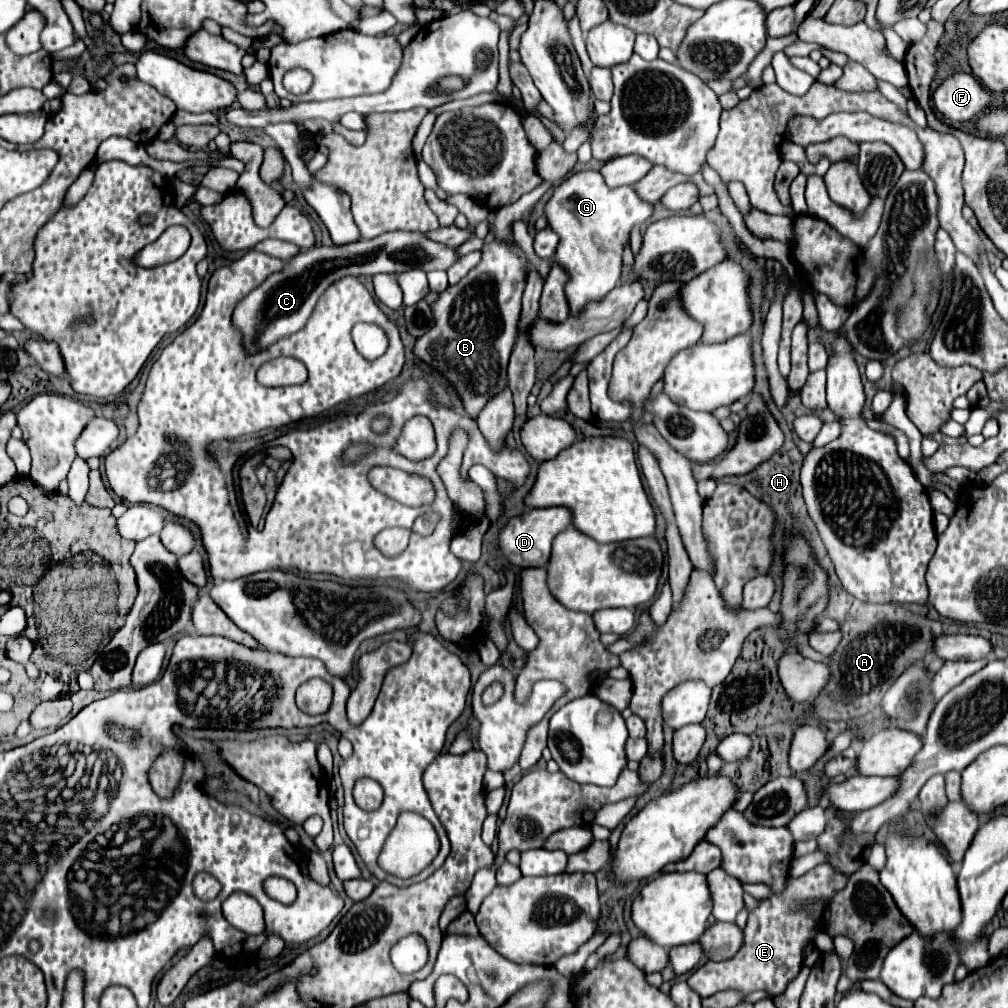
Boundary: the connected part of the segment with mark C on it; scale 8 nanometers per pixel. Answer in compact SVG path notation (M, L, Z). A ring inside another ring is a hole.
M388 231L376 239L360 239L348 245L314 245L300 251L284 263L284 267L272 273L256 291L250 291L234 309L232 323L240 331L244 351L248 355L260 353L284 337L304 329L312 311L324 295L324 291L346 275L378 275L378 273L404 273L412 269L434 271L450 269L458 261L458 251L444 243L432 241L422 231Z

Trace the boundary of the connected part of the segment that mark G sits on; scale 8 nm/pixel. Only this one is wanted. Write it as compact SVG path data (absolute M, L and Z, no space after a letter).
M578 171L570 175L566 181L562 181L556 189L550 201L546 203L546 217L552 231L560 235L560 247L554 255L554 259L568 271L570 281L566 283L566 295L570 303L570 313L580 311L588 299L602 299L608 291L612 291L618 285L620 271L622 271L622 255L626 245L630 243L630 233L634 225L646 223L654 215L654 205L650 201L644 201L638 197L634 187L608 187L604 177L598 171Z

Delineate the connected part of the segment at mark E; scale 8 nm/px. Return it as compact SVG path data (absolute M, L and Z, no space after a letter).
M828 863L814 867L802 877L792 877L792 885L788 885L788 891L784 891L784 895L770 895L758 905L758 909L748 915L748 923L744 927L744 947L728 961L708 961L698 967L690 975L688 985L702 999L724 989L740 989L744 993L764 989L774 997L780 995L786 989L788 981L798 975L802 967L804 949L812 945L816 933L822 931L820 923L808 911L804 911L802 905L814 899L820 899L820 903L828 905L836 891L842 891L846 883L848 877Z

